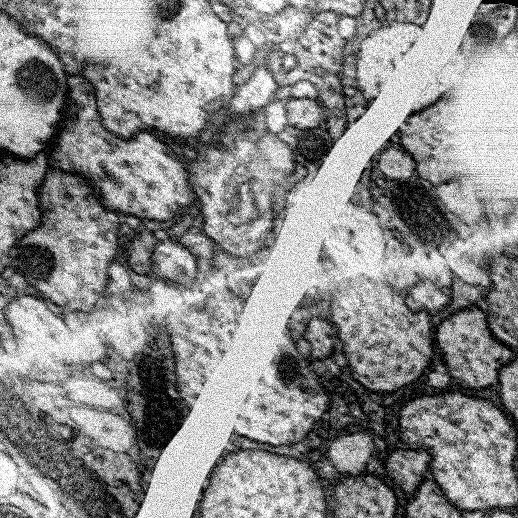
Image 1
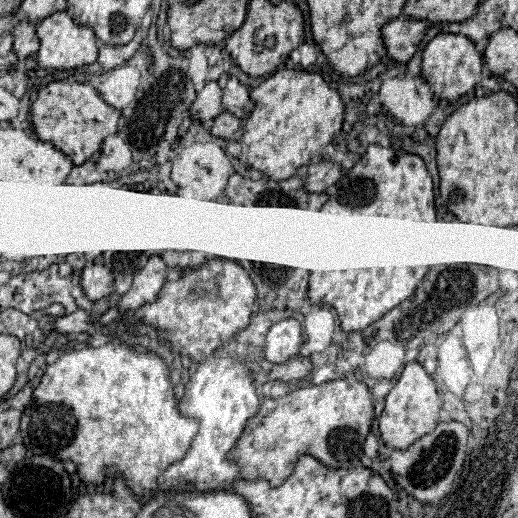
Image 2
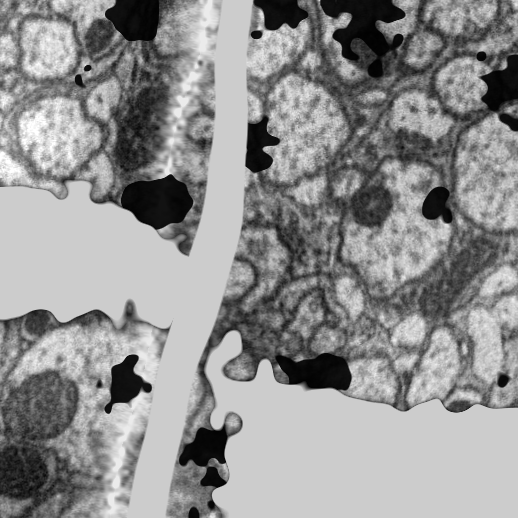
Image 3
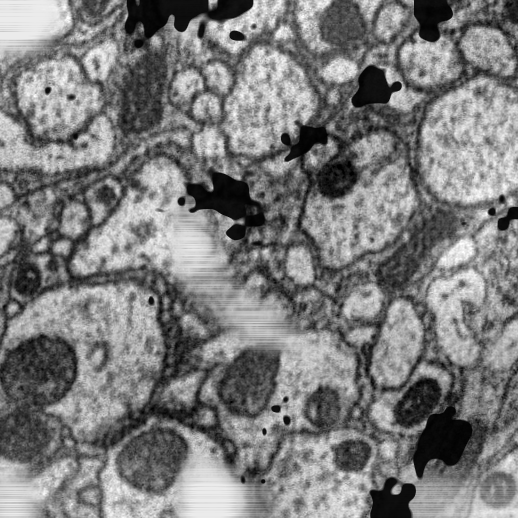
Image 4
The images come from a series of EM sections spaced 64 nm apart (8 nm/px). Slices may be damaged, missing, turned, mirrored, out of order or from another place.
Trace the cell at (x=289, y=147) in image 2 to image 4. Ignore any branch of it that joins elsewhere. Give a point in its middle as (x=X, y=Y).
(x=274, y=100)

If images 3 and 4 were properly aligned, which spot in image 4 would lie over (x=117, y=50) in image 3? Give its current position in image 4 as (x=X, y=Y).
(x=116, y=15)

